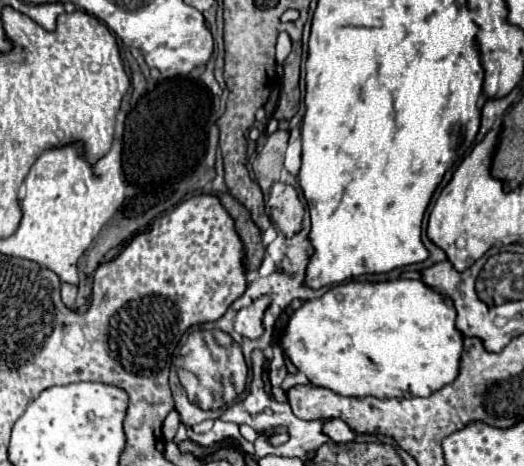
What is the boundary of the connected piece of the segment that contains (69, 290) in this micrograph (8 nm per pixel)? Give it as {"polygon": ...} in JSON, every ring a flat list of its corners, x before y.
{"polygon":[[64,283,62,285,62,301,66,303,66,307,72,307,74,305,76,295,78,295,78,287,76,285,70,285,70,283]]}

